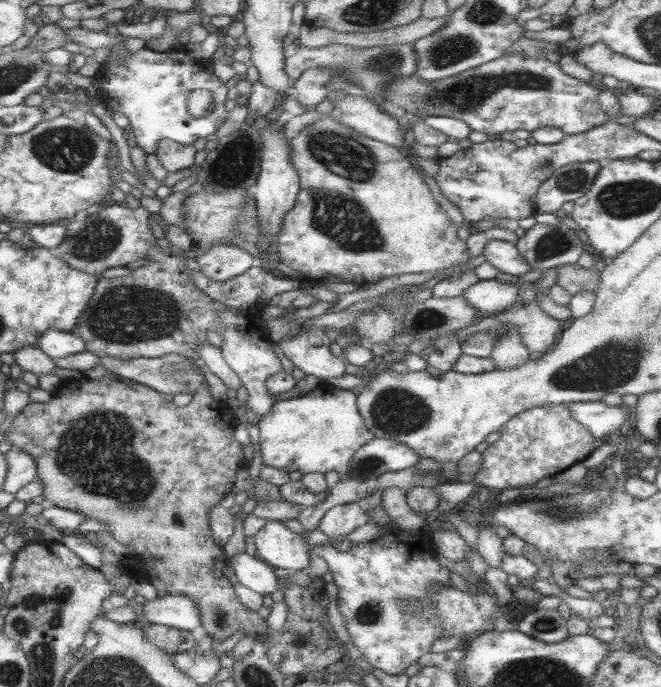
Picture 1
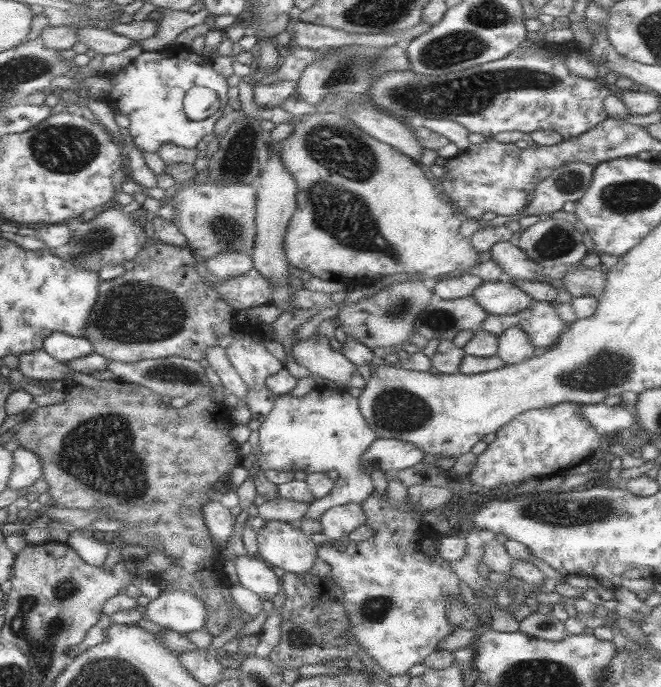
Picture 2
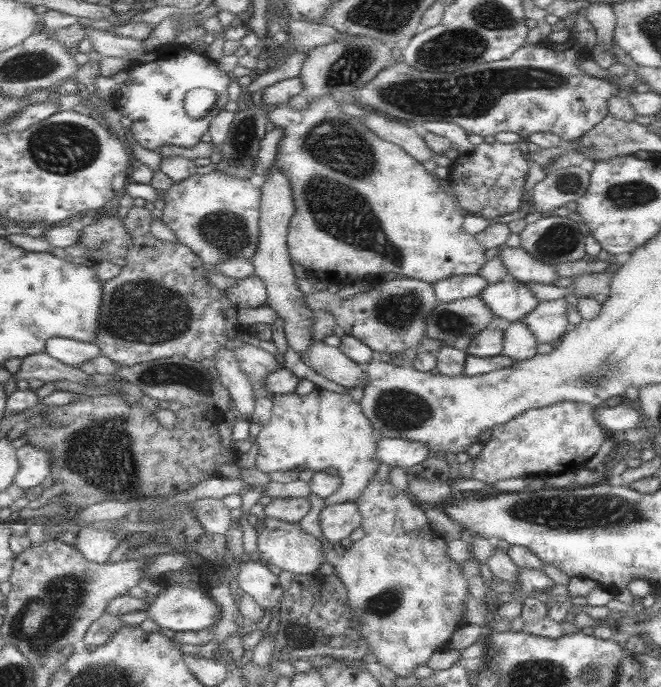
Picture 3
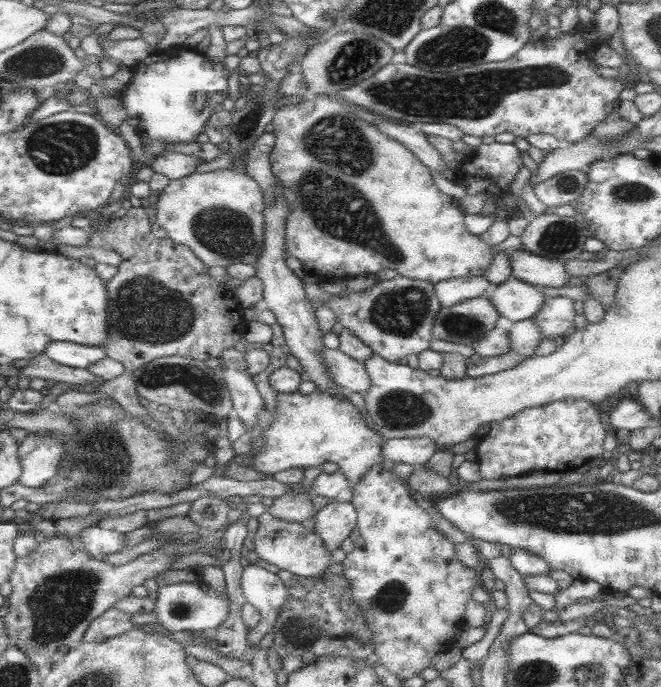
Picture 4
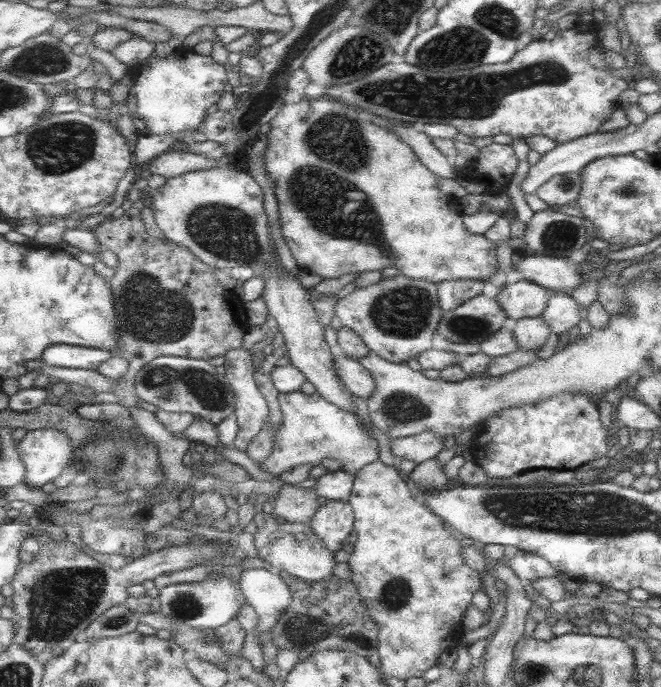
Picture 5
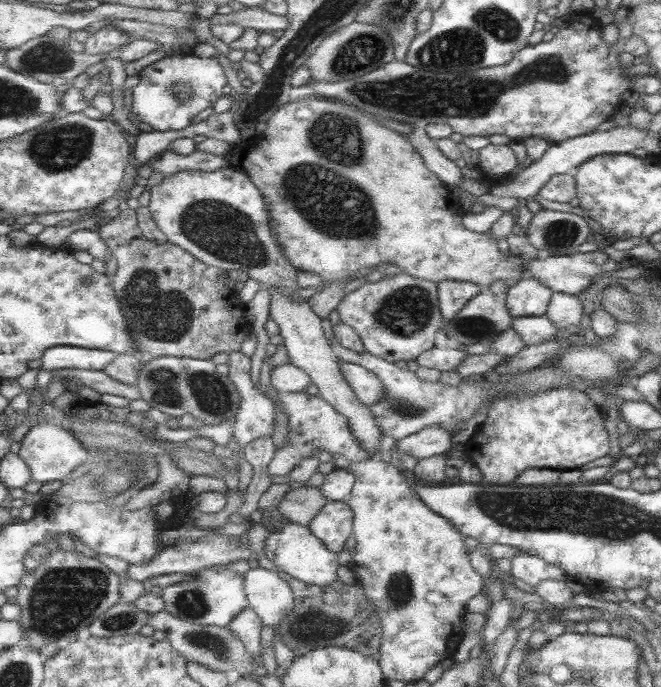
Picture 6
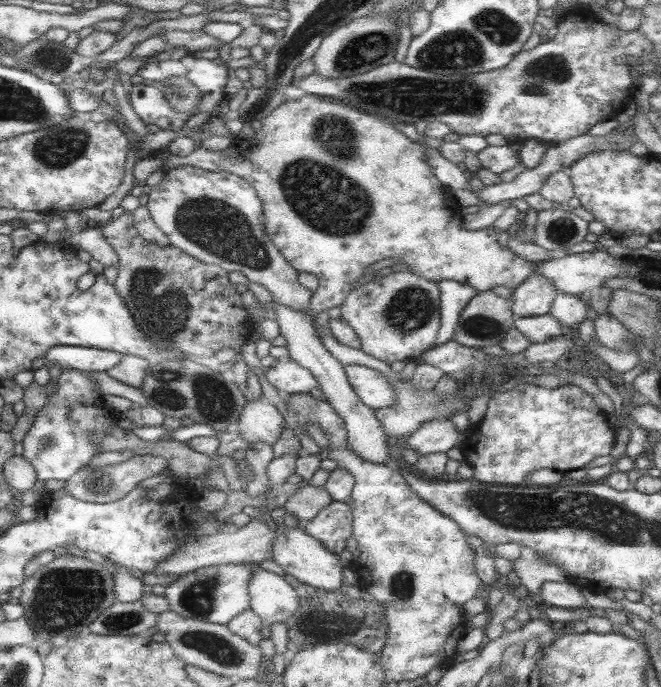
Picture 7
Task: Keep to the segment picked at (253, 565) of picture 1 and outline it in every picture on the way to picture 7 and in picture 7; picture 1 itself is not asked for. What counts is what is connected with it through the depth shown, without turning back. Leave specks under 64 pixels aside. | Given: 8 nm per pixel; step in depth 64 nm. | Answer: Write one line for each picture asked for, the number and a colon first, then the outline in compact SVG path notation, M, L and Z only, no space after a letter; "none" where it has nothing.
2: M239 556L235 560L231 560L231 564L227 566L227 574L229 580L237 582L241 588L257 594L257 598L261 598L261 602L269 602L281 586L281 580L273 574L273 568L259 560L257 556Z
3: M243 562L237 568L237 586L243 594L251 596L253 602L265 612L273 610L277 602L283 596L283 588L279 584L279 578L269 572L267 564L259 562Z
4: M251 562L243 568L239 582L245 604L249 604L259 614L259 624L253 626L247 634L247 644L255 648L257 642L273 628L277 612L285 604L287 592L277 574L271 574Z
5: M251 568L243 570L239 578L239 592L243 602L257 616L257 638L261 632L267 632L275 626L277 618L291 602L291 590L281 580L279 572Z
6: M253 568L243 574L247 608L259 618L261 626L277 626L293 608L293 590L281 580L279 572Z
7: M255 568L247 584L249 592L249 612L253 612L261 624L273 626L275 622L285 622L297 610L297 594L293 586L277 574Z

